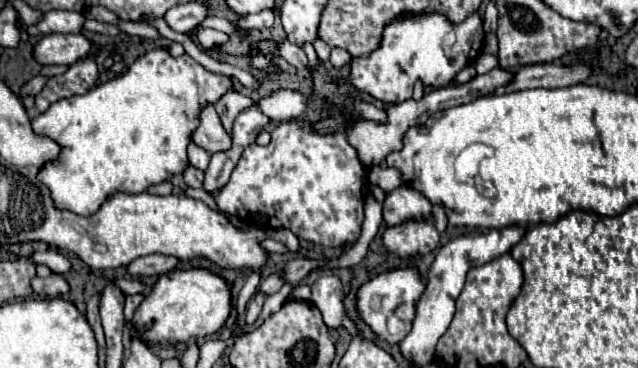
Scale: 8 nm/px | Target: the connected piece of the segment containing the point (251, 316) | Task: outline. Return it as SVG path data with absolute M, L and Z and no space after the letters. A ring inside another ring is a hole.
M256 293L252 299L250 299L250 303L248 303L248 307L246 307L246 325L252 325L256 319L258 319L258 315L260 315L260 311L262 311L262 303L264 303L264 295L262 293Z

